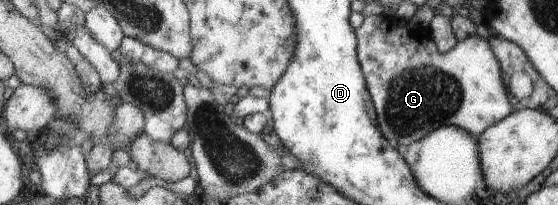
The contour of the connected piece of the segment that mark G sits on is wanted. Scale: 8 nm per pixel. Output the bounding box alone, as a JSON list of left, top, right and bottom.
[354,16,515,149]

